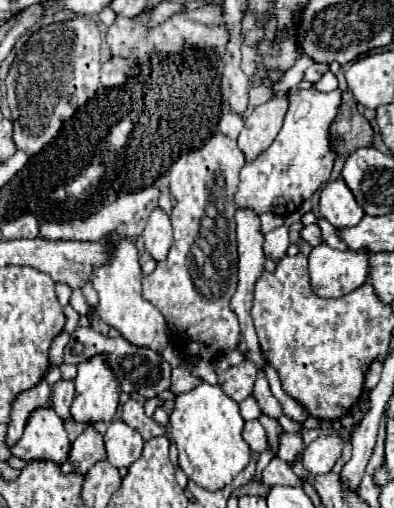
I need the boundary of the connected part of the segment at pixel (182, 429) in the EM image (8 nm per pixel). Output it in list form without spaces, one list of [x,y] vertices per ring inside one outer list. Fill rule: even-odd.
[[[202,383],[196,389],[182,393],[176,397],[176,409],[170,415],[170,427],[172,427],[172,439],[178,445],[178,463],[180,469],[202,489],[208,491],[220,491],[222,487],[230,485],[232,479],[250,463],[250,447],[242,439],[242,429],[244,429],[244,419],[240,417],[238,403],[230,399],[220,385],[210,385]]]

